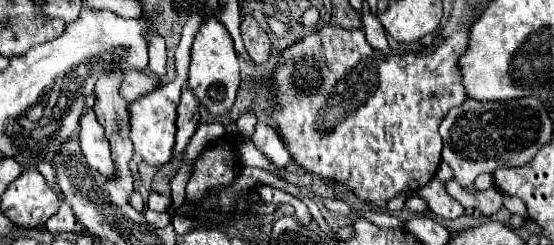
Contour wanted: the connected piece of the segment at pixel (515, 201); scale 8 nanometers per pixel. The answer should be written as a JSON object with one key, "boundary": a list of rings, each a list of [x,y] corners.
{"boundary":[[[503,194],[503,205],[511,214],[519,214],[524,216],[525,219],[529,219],[525,204],[518,197]]]}

